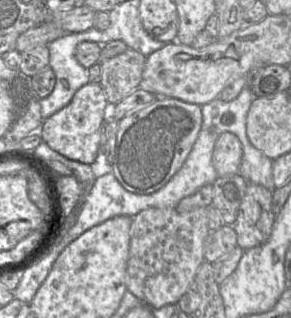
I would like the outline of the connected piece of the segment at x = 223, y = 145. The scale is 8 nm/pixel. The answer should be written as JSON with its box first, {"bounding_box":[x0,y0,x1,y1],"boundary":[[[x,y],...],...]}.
{"bounding_box":[212,132,243,177],"boundary":[[[230,132],[222,133],[213,149],[212,163],[218,177],[239,173],[243,150],[238,137]]]}

